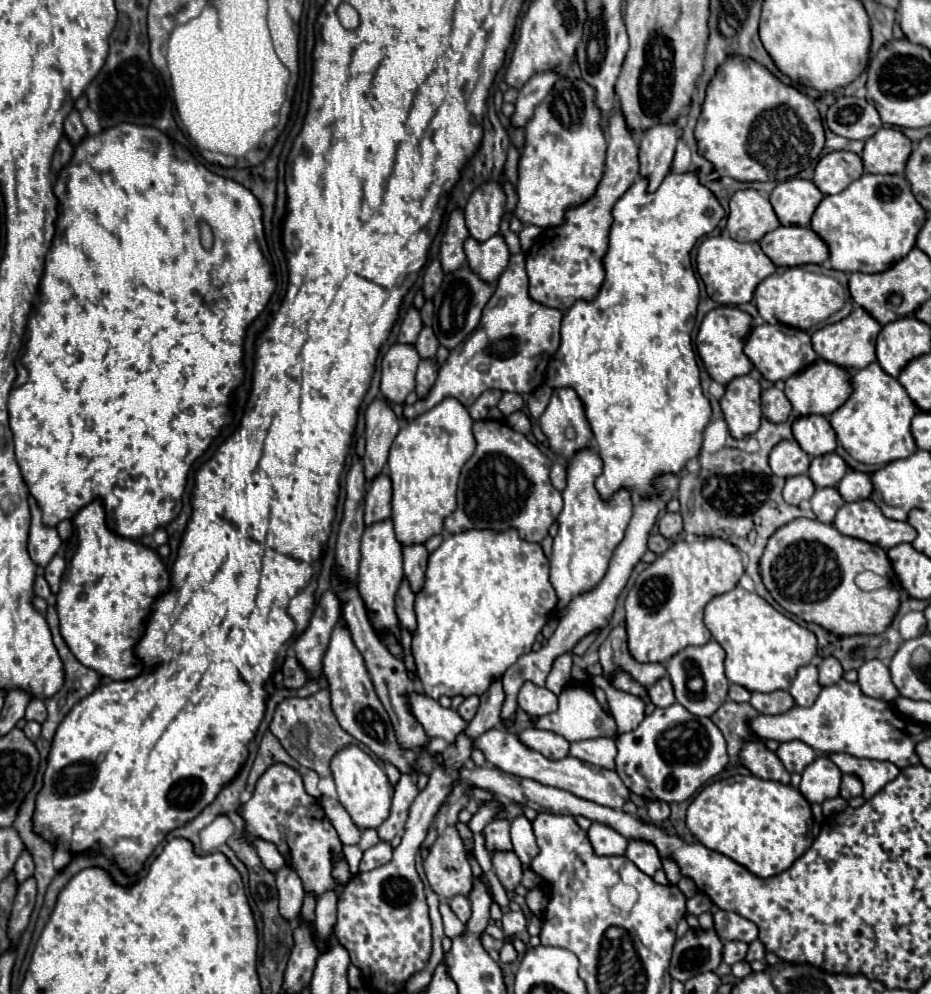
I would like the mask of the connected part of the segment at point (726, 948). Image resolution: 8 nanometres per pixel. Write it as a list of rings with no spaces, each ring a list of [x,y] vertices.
[[[725,942],[723,944],[723,960],[729,966],[735,964],[735,962],[741,962],[741,960],[745,960],[747,950],[749,950],[747,942]]]

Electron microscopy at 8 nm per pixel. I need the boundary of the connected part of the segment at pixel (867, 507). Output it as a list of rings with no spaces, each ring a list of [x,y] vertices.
[[[871,500],[843,504],[833,524],[843,536],[881,546],[883,550],[915,540],[915,528],[909,522],[885,518]]]

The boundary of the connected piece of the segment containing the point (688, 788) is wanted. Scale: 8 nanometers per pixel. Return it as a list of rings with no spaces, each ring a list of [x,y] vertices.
[[[677,702],[667,708],[655,708],[633,732],[619,734],[615,744],[615,772],[631,792],[647,800],[683,802],[729,764],[721,730],[709,718],[699,718]]]

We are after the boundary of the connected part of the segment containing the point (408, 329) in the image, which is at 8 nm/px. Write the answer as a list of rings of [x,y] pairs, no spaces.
[[[411,306],[411,308],[407,310],[407,314],[405,314],[403,322],[401,322],[401,330],[399,330],[399,338],[397,338],[397,340],[399,340],[399,342],[413,344],[421,328],[423,328],[423,324],[421,324],[419,310],[417,310],[415,306]]]

